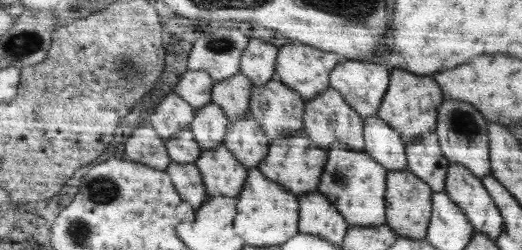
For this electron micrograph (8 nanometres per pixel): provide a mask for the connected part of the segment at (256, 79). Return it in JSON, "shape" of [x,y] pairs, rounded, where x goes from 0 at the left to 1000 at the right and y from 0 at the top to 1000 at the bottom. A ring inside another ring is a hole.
{"shape":[[[479,156],[462,232],[462,288],[485,340],[506,340],[525,304],[533,196],[494,156]]]}

